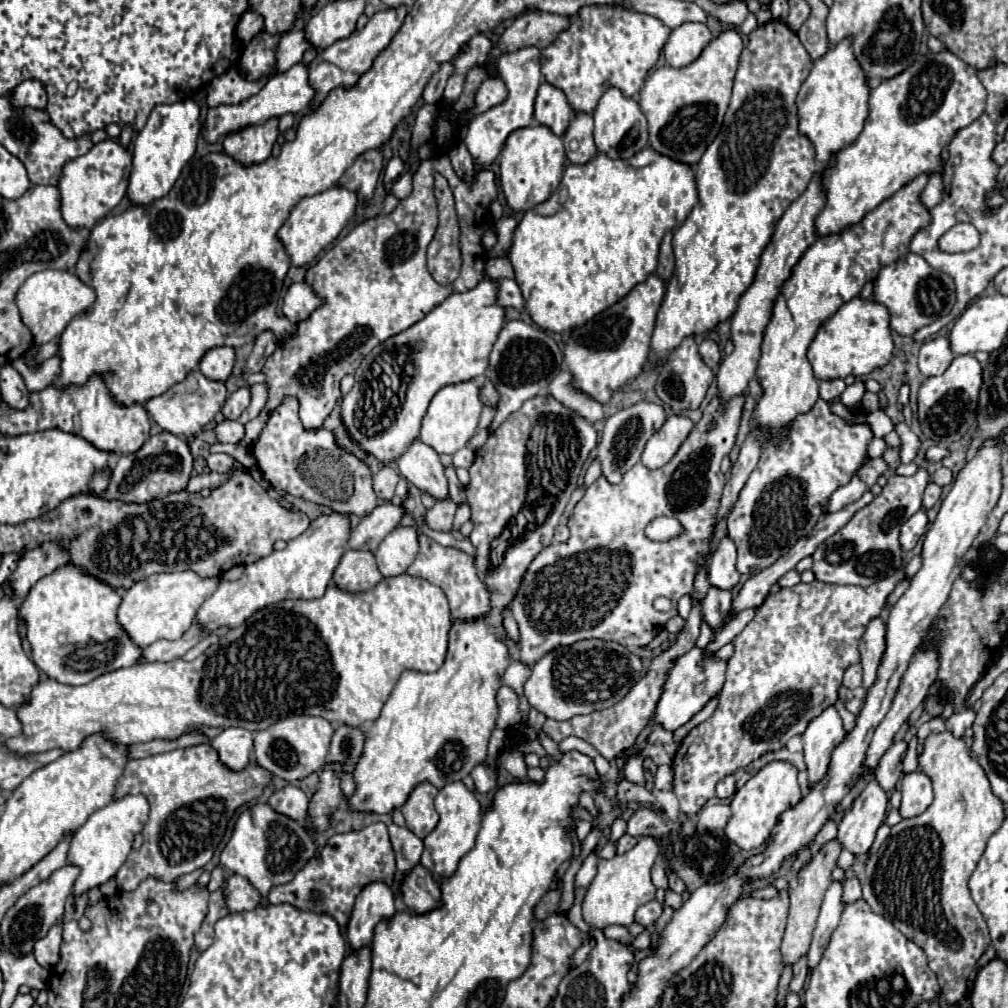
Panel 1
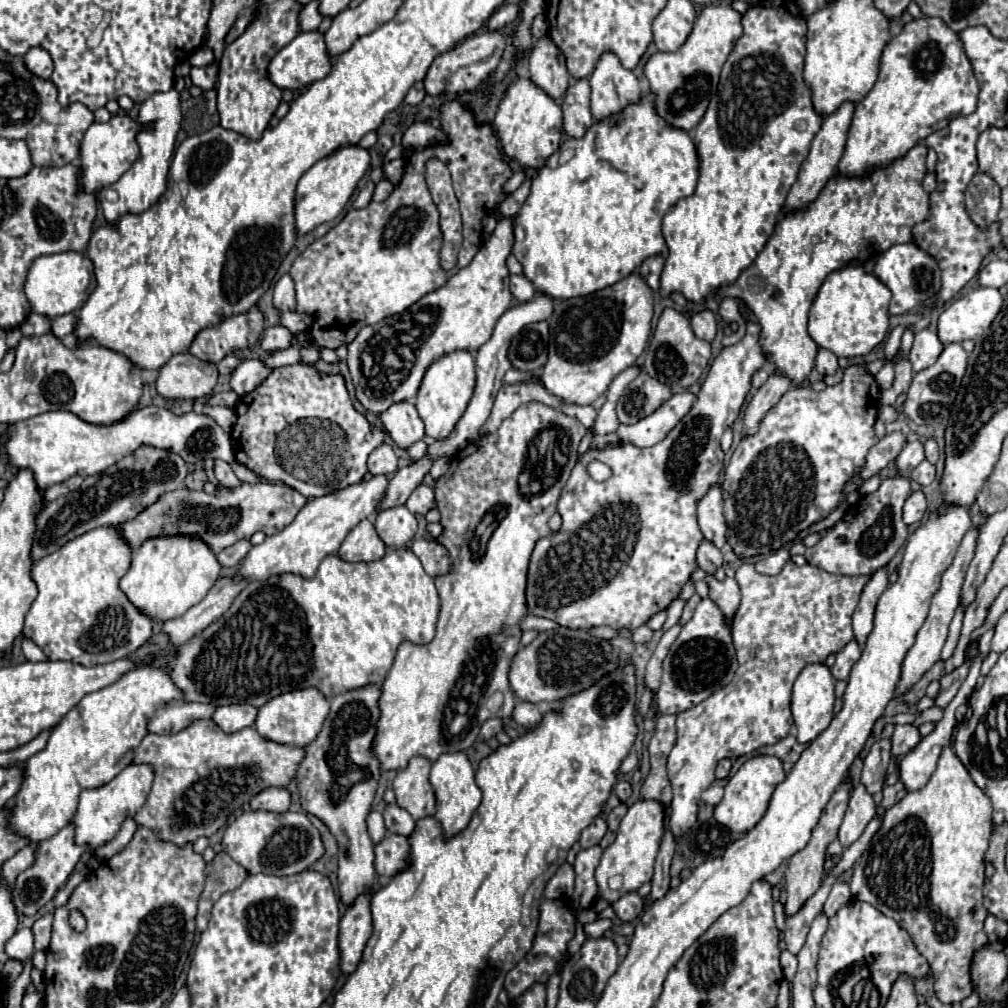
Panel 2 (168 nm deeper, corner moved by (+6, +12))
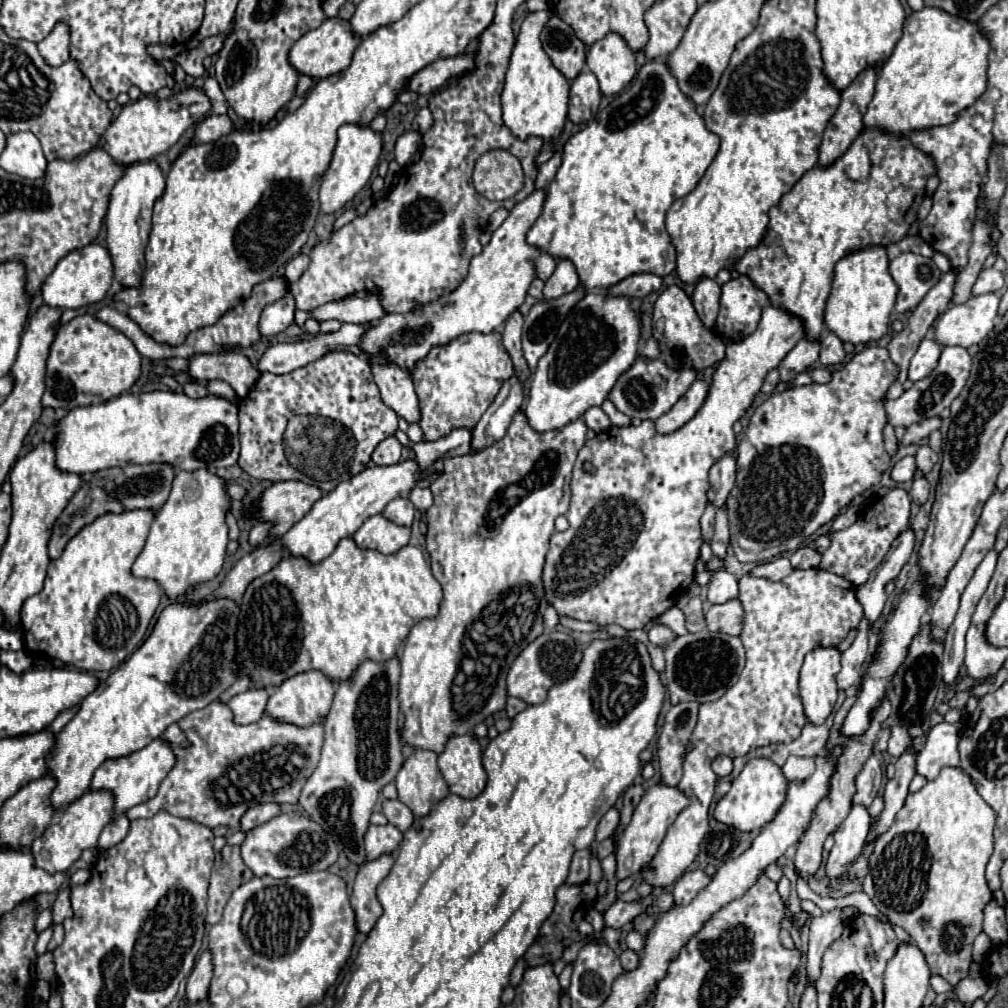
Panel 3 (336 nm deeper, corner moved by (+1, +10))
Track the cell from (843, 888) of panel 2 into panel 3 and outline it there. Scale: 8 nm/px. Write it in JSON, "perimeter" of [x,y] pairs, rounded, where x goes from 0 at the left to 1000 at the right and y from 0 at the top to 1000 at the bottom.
{"perimeter":[[[824,903],[818,905],[814,911],[805,913],[805,925],[803,925],[803,942],[801,942],[801,962],[799,962],[799,974],[809,976],[814,964],[814,948],[828,935],[838,919],[836,903]]]}

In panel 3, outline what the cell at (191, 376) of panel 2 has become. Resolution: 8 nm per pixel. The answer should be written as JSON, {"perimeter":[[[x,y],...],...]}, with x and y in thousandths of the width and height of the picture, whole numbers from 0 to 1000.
{"perimeter":[[[217,349],[217,351],[193,351],[188,355],[188,371],[191,377],[223,377],[229,381],[237,395],[243,395],[257,375],[255,365],[243,351]]]}

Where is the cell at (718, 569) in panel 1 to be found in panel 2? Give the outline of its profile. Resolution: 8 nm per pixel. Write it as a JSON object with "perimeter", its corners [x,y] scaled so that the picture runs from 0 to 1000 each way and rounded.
{"perimeter":[[[710,480],[704,488],[696,494],[692,502],[692,520],[702,538],[710,544],[720,540],[720,514],[716,510],[716,484]]]}

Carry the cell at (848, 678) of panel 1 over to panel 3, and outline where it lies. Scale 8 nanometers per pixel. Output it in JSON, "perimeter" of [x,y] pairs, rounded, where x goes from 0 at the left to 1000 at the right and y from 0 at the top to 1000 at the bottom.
{"perimeter":[[[856,613],[852,617],[852,629],[848,633],[848,637],[836,647],[834,653],[834,667],[830,669],[830,683],[832,685],[840,685],[842,681],[846,681],[850,675],[854,675],[856,665],[858,665],[858,657],[860,657],[860,613]]]}

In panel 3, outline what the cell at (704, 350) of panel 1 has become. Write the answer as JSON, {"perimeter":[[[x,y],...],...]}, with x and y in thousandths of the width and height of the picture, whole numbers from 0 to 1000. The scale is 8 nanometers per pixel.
{"perimeter":[[[695,276],[691,282],[689,282],[689,288],[688,288],[688,304],[693,312],[693,315],[697,317],[699,325],[707,327],[709,323],[709,317],[711,317],[711,310],[713,310],[713,292],[715,292],[715,286],[709,278],[705,276]]]}

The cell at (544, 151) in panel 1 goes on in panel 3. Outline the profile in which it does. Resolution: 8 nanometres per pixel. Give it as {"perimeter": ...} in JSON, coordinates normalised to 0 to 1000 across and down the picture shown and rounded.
{"perimeter":[[[543,10],[521,14],[501,73],[501,87],[497,93],[499,121],[513,137],[537,135],[541,139],[547,139],[549,135],[557,133],[559,123],[563,119],[563,97],[566,81],[549,65],[547,58],[543,56],[535,40],[537,28],[543,24],[543,20],[545,20]]]}

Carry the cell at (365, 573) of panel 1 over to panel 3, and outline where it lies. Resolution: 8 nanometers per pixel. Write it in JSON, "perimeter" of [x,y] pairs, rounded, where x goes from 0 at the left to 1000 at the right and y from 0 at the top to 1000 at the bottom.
{"perimeter":[[[372,510],[360,518],[360,522],[352,528],[350,534],[358,544],[370,544],[380,550],[390,550],[396,544],[404,542],[406,532],[406,522],[396,522],[380,514],[380,510]]]}

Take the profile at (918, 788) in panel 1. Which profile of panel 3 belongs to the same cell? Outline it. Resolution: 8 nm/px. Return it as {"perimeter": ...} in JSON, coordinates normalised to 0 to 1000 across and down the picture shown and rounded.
{"perimeter":[[[953,716],[949,718],[930,718],[922,724],[916,744],[910,752],[910,768],[916,768],[920,774],[932,770],[938,760],[951,760],[949,738],[953,732]]]}

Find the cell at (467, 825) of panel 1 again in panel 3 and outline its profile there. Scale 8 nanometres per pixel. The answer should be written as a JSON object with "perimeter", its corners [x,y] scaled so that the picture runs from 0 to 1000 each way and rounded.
{"perimeter":[[[447,730],[443,734],[441,744],[436,748],[436,762],[439,766],[441,776],[445,778],[445,784],[457,792],[471,792],[479,786],[481,778],[483,778],[483,770],[481,770],[481,762],[477,758],[477,740],[473,736],[471,730]]]}

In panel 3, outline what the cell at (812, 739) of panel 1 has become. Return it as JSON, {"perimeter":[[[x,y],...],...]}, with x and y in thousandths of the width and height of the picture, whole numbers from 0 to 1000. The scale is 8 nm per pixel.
{"perimeter":[[[809,641],[799,651],[795,663],[793,687],[803,716],[816,718],[830,694],[828,671],[834,665],[834,647],[830,641]]]}

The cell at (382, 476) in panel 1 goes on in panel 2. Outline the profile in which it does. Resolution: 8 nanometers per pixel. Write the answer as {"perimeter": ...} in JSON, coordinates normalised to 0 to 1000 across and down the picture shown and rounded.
{"perimeter":[[[377,440],[365,454],[365,468],[367,472],[385,472],[391,470],[395,466],[395,454],[389,442],[385,440]]]}

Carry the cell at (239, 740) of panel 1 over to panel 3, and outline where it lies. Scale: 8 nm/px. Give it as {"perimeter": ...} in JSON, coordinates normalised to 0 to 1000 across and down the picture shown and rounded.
{"perimeter":[[[253,683],[231,690],[229,696],[227,696],[227,702],[233,708],[233,716],[235,718],[255,716],[263,706],[265,692],[267,692],[265,685],[253,685]]]}

